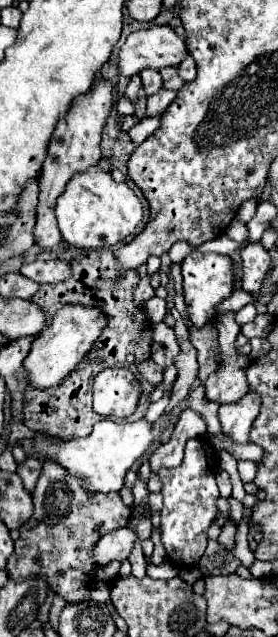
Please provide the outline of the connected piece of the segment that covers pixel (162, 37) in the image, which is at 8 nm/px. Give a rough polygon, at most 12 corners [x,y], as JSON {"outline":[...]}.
{"outline":[[170,25],[128,35],[120,73],[178,65],[188,57]]}

